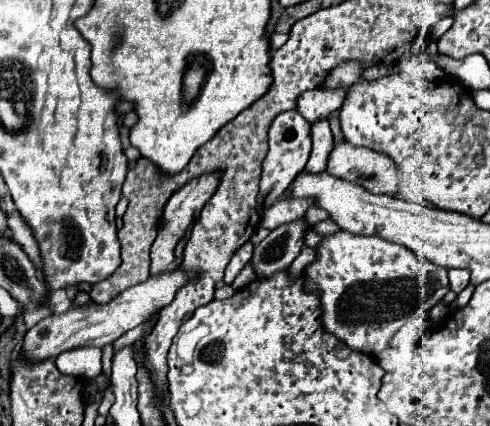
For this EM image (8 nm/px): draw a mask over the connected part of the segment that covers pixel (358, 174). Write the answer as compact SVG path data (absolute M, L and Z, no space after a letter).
M350 143L334 145L326 171L372 193L398 195L400 191L400 173L388 155Z

